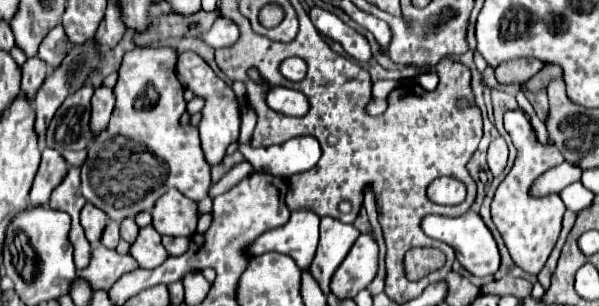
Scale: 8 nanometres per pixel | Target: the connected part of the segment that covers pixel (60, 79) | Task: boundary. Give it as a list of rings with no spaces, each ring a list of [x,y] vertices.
[[[93,41],[85,47],[73,47],[71,53],[65,57],[65,63],[57,67],[57,71],[51,71],[47,75],[35,97],[35,133],[39,137],[41,147],[45,143],[45,131],[49,121],[53,119],[65,97],[83,87],[89,71],[93,69],[95,57],[97,47],[93,47]]]

